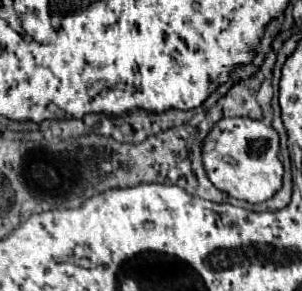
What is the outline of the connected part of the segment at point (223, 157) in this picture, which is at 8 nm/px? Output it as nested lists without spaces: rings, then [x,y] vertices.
[[[220,119],[202,145],[202,159],[208,179],[230,197],[262,203],[270,199],[282,187],[284,167],[278,159],[280,153],[280,137],[278,133],[256,119]]]

